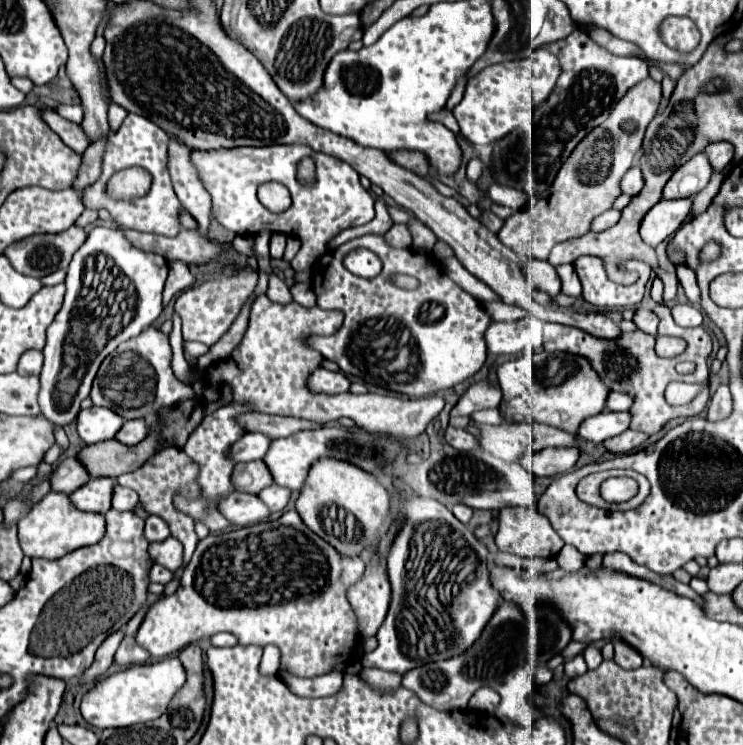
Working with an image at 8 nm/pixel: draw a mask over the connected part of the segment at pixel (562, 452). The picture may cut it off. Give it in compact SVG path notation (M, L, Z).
M546 447L546 451L538 451L538 455L532 455L530 451L520 459L524 469L530 469L538 477L556 477L566 471L570 471L578 461L578 449L574 447Z

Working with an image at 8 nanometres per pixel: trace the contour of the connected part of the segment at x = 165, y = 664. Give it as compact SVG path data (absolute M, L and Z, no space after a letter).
M166 657L148 665L130 665L114 675L108 675L94 683L94 687L82 697L82 717L88 725L98 729L108 727L130 727L136 723L146 723L158 719L174 693L184 685L186 673L178 657Z

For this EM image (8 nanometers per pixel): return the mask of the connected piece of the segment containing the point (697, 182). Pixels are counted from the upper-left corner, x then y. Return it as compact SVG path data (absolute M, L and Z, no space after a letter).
M694 155L688 163L678 167L674 175L670 177L670 183L666 183L662 197L664 199L678 199L678 197L694 197L700 193L712 175L712 167L708 163L706 155Z

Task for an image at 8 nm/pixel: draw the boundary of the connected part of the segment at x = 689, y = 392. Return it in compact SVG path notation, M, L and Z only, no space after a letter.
M670 383L666 387L666 401L670 405L686 405L690 403L700 391L704 389L704 385L700 383Z

